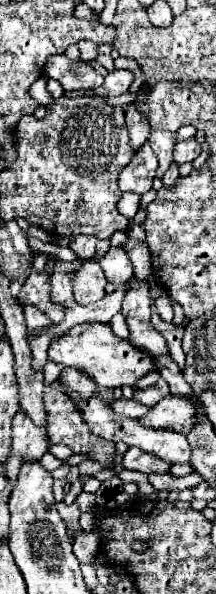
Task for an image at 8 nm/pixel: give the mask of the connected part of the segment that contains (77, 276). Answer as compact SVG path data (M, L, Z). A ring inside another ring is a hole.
M85 262L73 275L73 293L79 304L91 304L105 296L104 272L98 262Z

